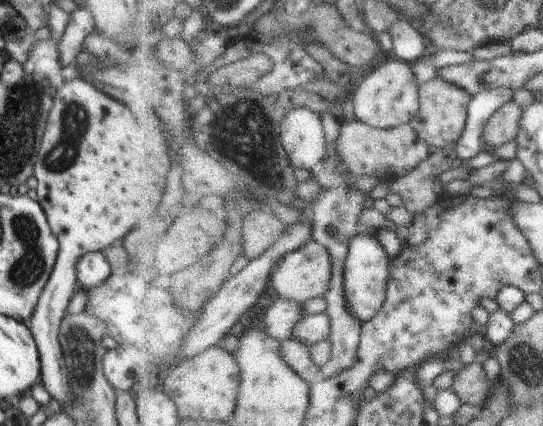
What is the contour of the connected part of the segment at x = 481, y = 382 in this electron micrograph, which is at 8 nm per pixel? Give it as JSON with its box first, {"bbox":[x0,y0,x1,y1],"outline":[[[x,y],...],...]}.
{"bbox":[453,362,495,409],"outline":[[[479,362],[465,365],[454,381],[453,389],[462,397],[465,404],[473,404],[481,409],[495,382],[489,380]]]}

